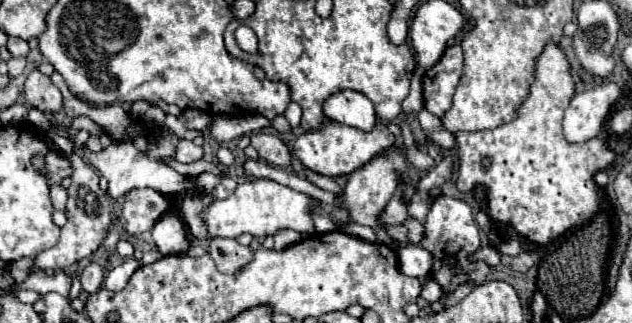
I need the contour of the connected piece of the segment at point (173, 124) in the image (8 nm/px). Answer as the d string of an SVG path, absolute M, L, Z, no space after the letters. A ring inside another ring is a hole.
M167 114L167 118L165 118L165 126L167 126L173 134L177 134L179 138L195 138L195 136L201 134L199 130L187 130L187 128L181 124L181 120L179 120L177 116L171 116L171 114Z

